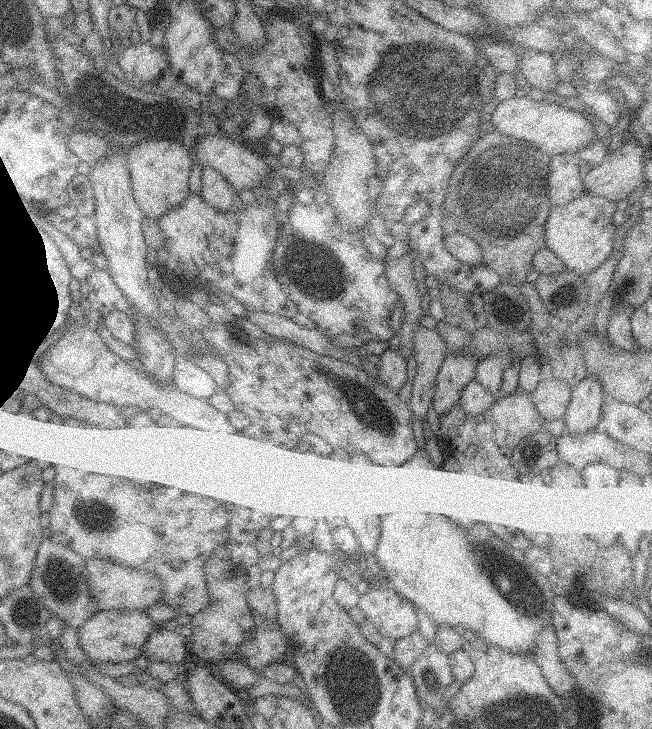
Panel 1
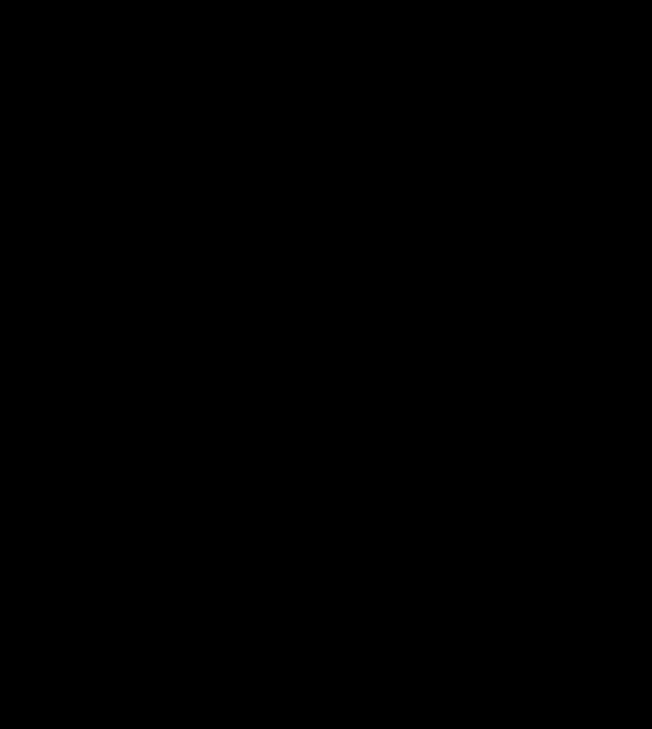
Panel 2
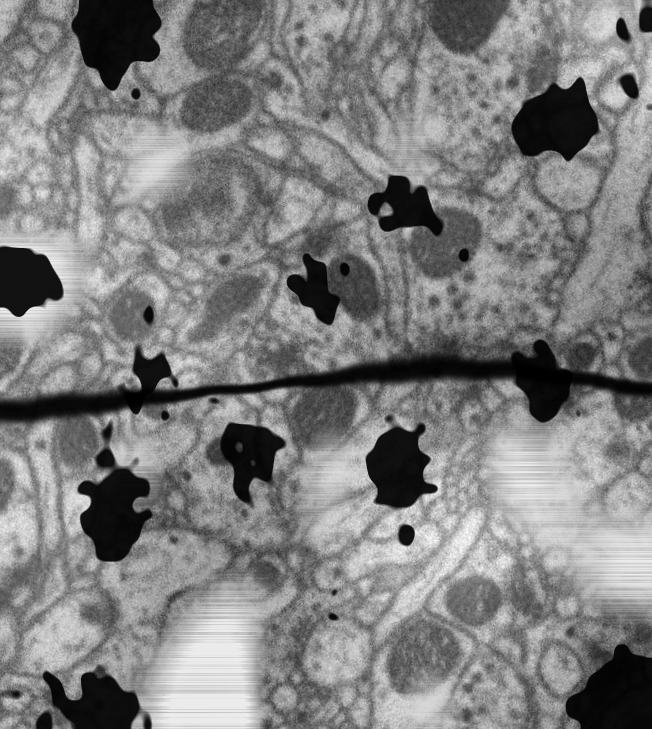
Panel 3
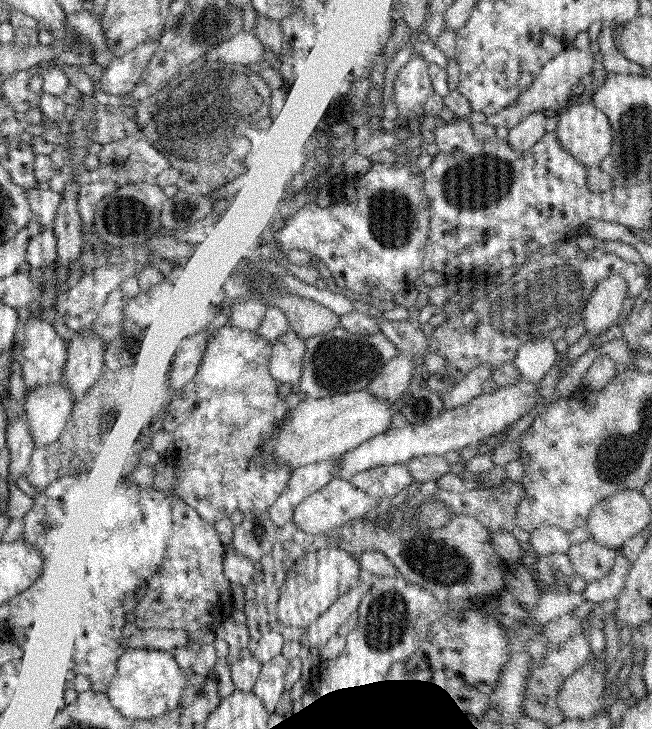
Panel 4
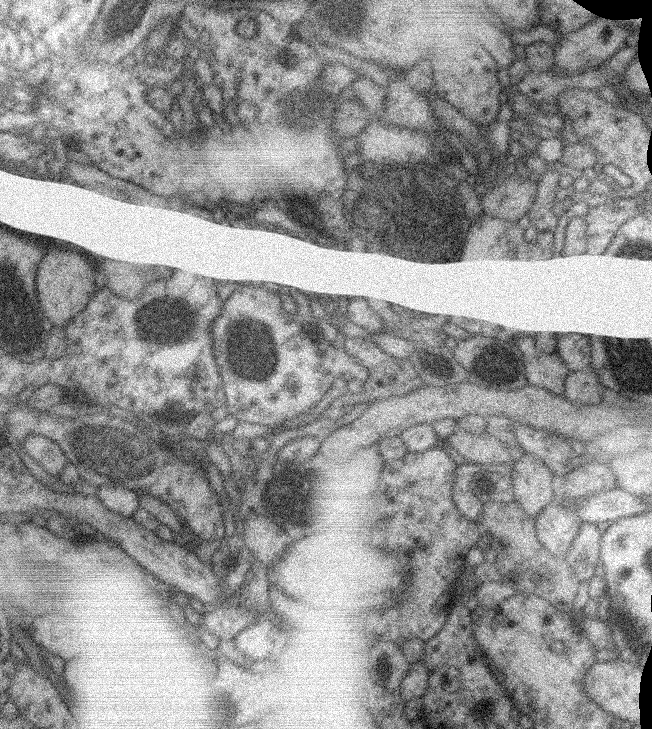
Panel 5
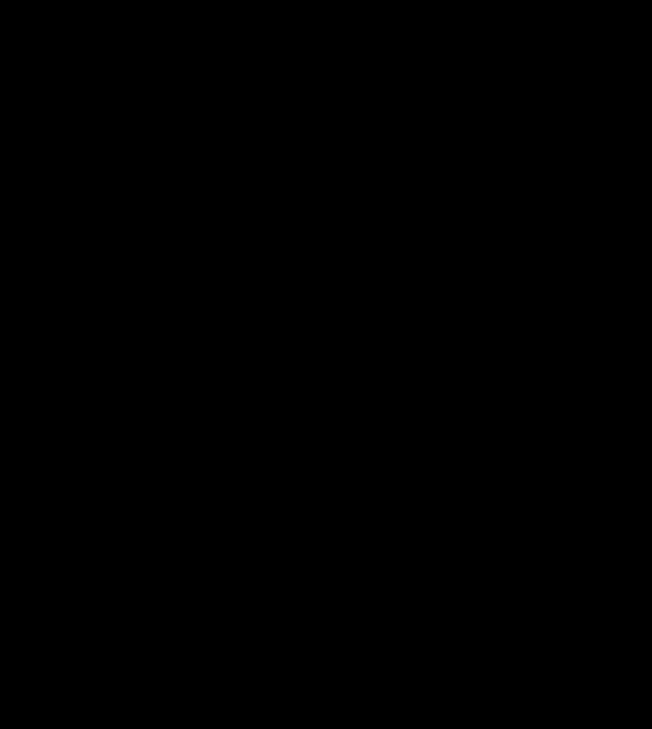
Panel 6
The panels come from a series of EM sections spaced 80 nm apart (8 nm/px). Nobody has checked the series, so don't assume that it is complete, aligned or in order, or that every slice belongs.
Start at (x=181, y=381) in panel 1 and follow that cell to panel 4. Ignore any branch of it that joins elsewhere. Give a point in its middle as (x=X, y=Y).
(x=532, y=360)

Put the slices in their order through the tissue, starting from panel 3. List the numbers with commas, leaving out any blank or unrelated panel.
3, 4, 5, 1

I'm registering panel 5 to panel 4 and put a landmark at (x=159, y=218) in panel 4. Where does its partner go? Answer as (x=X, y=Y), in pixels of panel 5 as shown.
(x=462, y=368)

